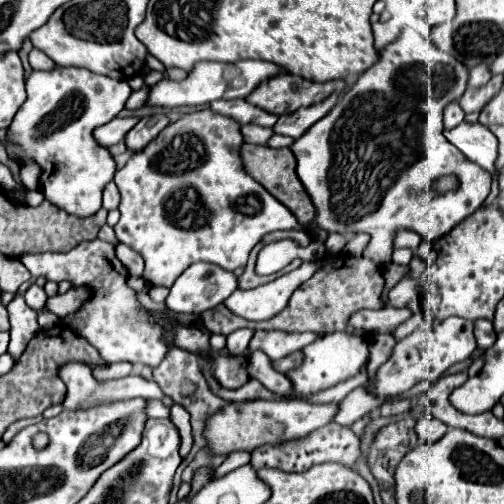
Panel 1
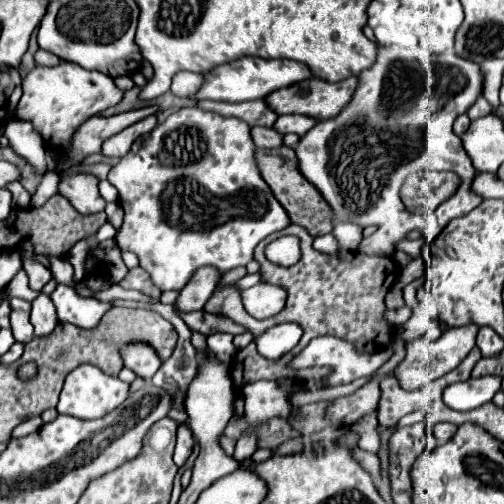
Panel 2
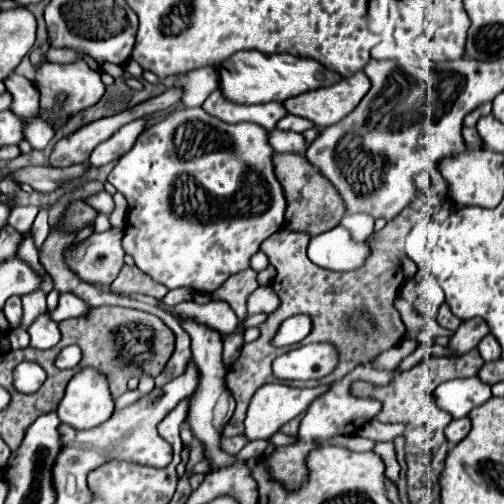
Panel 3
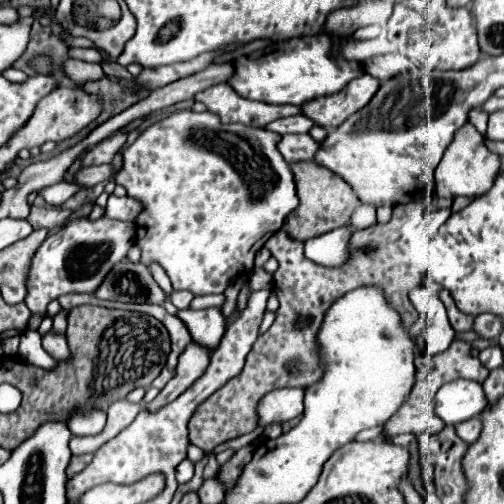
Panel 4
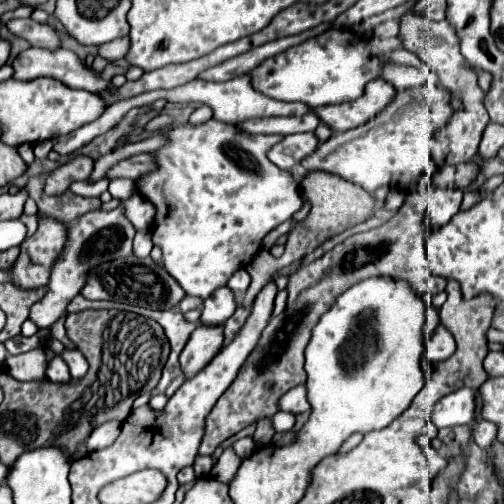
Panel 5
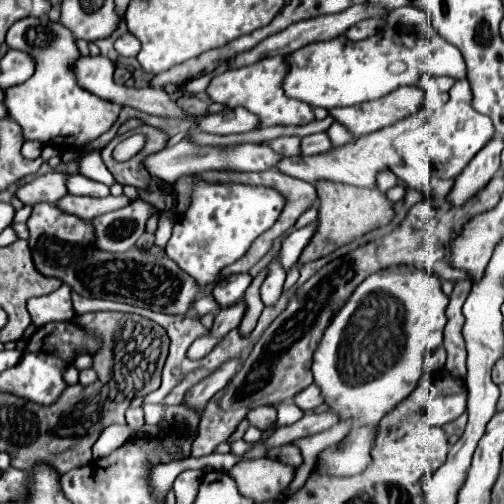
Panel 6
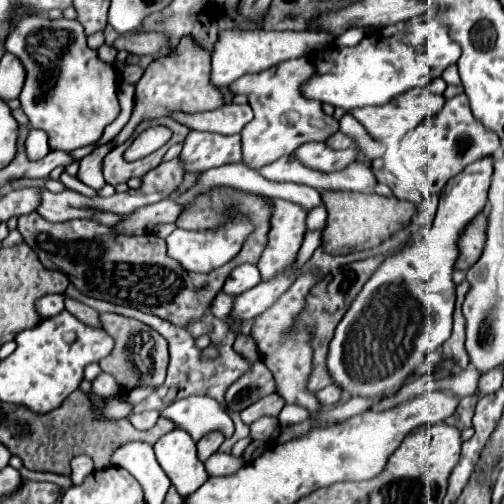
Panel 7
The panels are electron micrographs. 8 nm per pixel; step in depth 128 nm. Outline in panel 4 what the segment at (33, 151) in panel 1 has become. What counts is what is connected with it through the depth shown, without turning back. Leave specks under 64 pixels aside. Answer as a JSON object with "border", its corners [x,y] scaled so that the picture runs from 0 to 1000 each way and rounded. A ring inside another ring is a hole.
{"border":[[[131,119],[123,123],[123,143],[135,151],[151,171],[167,171],[171,163],[187,163],[206,155],[206,143],[196,125],[159,123],[159,119]],[[226,385],[214,393],[214,433],[230,433],[230,437],[246,437],[246,440],[266,440],[274,421],[278,421],[274,397],[262,397],[254,389],[234,393]]]}

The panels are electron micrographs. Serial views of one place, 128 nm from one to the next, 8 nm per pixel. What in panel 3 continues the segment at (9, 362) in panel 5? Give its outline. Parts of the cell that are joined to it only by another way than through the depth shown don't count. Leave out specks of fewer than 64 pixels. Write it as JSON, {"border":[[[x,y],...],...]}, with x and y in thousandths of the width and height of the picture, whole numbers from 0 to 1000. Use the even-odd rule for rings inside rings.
{"border":[[[99,619],[79,623],[63,647],[56,651],[56,663],[63,671],[63,687],[79,690],[79,694],[95,694],[107,690],[119,679],[119,655],[115,655],[115,641],[99,631]]]}

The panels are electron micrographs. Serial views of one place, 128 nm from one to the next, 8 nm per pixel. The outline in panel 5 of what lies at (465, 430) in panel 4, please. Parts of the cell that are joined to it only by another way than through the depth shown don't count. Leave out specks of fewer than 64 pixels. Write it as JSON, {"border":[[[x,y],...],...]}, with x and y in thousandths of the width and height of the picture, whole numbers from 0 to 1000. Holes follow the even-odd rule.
{"border":[[[948,833],[944,841],[937,841],[937,869],[940,877],[956,889],[968,893],[976,885],[976,877],[984,873],[984,841],[968,837],[968,833]]]}

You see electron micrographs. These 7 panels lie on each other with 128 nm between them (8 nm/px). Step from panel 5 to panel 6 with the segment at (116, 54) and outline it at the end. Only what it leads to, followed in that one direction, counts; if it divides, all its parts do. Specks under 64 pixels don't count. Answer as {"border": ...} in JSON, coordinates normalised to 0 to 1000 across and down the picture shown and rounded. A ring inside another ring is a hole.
{"border":[[[242,67],[230,83],[226,83],[226,99],[238,111],[270,111],[270,103],[278,103],[278,83],[262,71],[262,67]]]}

